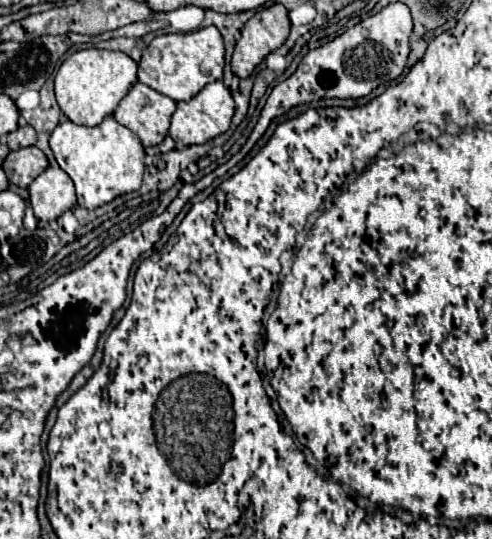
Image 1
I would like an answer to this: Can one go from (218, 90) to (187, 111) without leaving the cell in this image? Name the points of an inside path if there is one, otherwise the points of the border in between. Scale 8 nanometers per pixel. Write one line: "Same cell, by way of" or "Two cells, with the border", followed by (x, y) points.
Same cell, by way of (192, 107)

